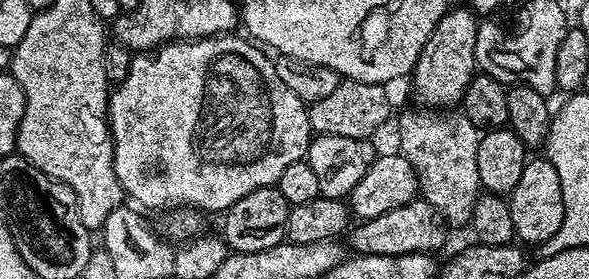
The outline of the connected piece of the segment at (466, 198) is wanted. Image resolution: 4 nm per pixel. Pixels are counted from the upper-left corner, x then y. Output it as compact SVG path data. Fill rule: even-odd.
M417 107L406 109L398 117L398 145L403 157L412 163L418 175L418 187L421 200L432 203L449 226L467 226L470 222L472 211L475 210L476 199L482 192L477 170L477 148L481 137L478 128L467 119L461 111L439 111L434 107Z

